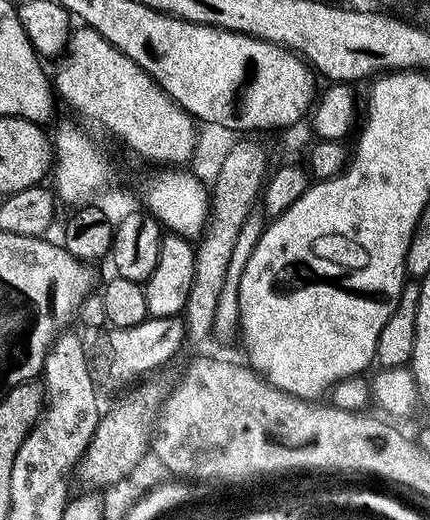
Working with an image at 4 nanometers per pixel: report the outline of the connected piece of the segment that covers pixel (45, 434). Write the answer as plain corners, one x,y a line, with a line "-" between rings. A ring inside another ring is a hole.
59,332
47,351
46,362
43,363
40,374
44,386
44,408
24,443
20,443
20,451
16,451
16,475
26,477
26,473
42,469
40,459
46,459
46,463
50,463
50,459
58,459
62,467
70,463
77,470
78,462
88,451
96,434
100,408
98,409
98,393
94,390
94,377
90,374
90,361
86,358
86,345
76,334
68,332

